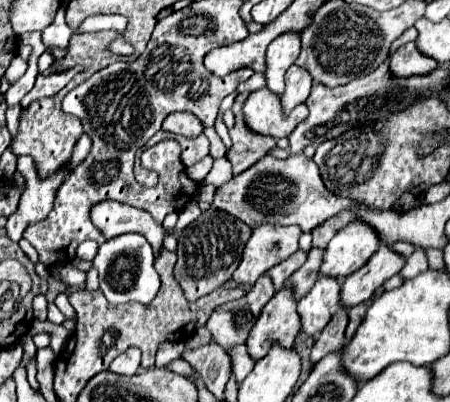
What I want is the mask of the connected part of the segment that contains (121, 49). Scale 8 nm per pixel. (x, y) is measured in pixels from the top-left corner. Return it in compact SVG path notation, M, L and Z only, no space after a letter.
M123 37L113 39L113 43L109 45L109 51L111 51L113 55L133 55L133 47L131 47Z

